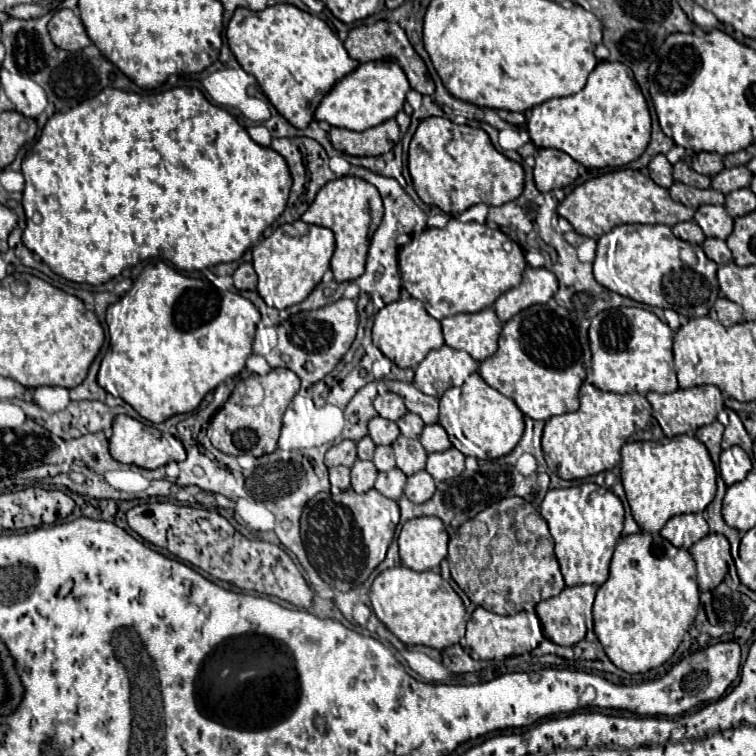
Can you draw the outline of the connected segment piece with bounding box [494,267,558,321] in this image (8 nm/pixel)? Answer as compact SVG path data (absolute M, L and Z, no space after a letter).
M526 267L522 283L500 295L498 301L494 303L494 311L500 321L508 321L518 311L530 305L548 303L548 299L556 293L556 289L558 289L558 281L552 271Z

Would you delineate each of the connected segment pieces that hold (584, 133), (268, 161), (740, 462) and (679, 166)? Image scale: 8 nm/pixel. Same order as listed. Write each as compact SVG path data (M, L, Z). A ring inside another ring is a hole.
M600 61L588 77L586 87L570 97L540 103L528 115L528 133L536 147L552 147L568 153L584 167L624 167L636 161L650 143L648 103L622 63Z
M108 87L102 93L98 93L94 99L88 99L74 109L66 113L54 113L46 127L42 129L40 139L36 141L34 149L24 157L22 161L22 175L26 179L24 187L24 211L26 211L26 229L22 233L24 245L38 253L42 261L60 277L76 283L88 283L88 285L102 285L116 275L120 275L124 269L134 267L136 263L156 257L170 261L180 271L198 271L206 269L218 263L230 263L238 261L252 243L256 243L264 229L270 227L284 211L292 177L288 163L280 153L276 153L272 147L262 147L254 143L248 135L248 131L222 107L212 105L198 89L194 87L174 87L164 93L150 93L150 95L138 95L138 93L126 93L122 89Z
M738 445L722 451L722 455L720 455L720 475L722 475L726 485L742 481L748 475L750 469L752 469L752 463L750 463L748 453L744 449L740 449Z
M678 161L674 165L674 181L680 181L684 185L690 187L698 187L698 189L708 189L710 187L710 177L696 173L690 165L686 165L684 161Z

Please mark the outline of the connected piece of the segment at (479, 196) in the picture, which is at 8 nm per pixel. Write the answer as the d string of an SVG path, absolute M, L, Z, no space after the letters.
M428 117L418 125L410 141L408 169L414 189L426 205L436 205L444 213L454 215L480 201L486 205L504 205L520 197L524 189L522 165L498 153L484 129L456 125L444 117Z

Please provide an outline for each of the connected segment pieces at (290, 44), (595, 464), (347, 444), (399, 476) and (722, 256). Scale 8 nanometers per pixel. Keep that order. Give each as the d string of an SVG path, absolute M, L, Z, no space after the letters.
M278 3L264 11L238 7L226 29L228 45L240 67L254 75L268 101L296 129L306 129L322 97L348 73L358 67L336 33L318 17Z
M584 383L580 387L580 407L574 413L550 417L542 433L542 451L550 471L564 480L584 479L610 471L620 461L620 447L628 441L658 441L664 433L652 417L650 403L638 393L606 393Z
M342 441L338 445L332 445L326 451L326 467L338 467L338 465L346 465L352 467L356 461L356 443L354 441Z
M394 467L394 469L386 471L386 473L378 473L378 479L376 479L374 489L380 491L382 495L390 497L390 499L400 499L402 493L404 493L406 479L408 477L398 467Z
M708 237L708 239L702 243L702 249L704 249L706 257L712 259L716 265L726 265L726 263L732 261L732 253L730 253L726 241L722 241L722 239Z

